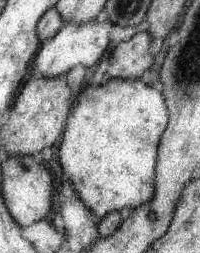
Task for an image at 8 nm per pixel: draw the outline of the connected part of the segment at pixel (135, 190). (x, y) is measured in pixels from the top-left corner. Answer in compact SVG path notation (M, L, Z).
M110 78L98 87L88 84L75 97L56 167L89 211L102 218L97 223L102 237L118 229L123 207L138 207L156 195L157 149L168 122L164 95L140 78Z

